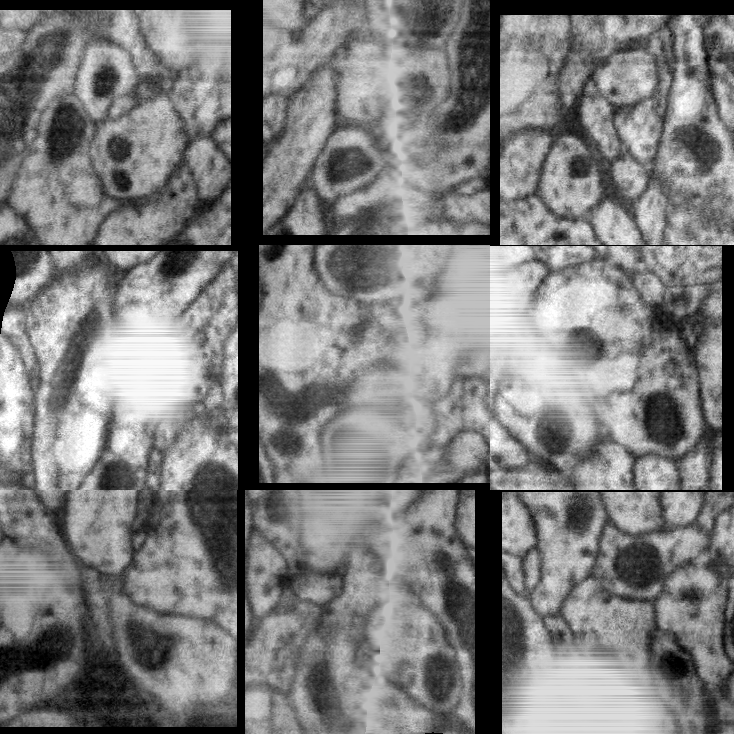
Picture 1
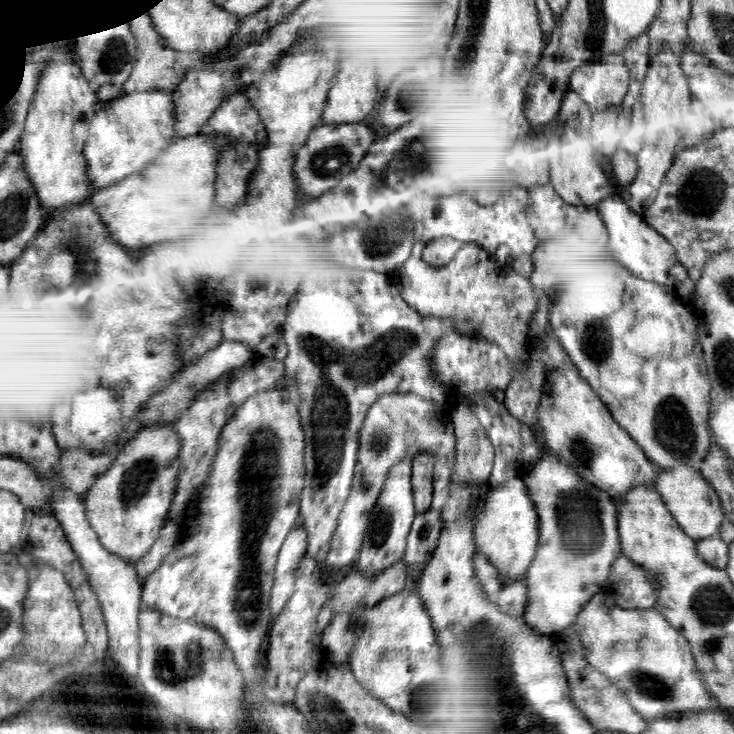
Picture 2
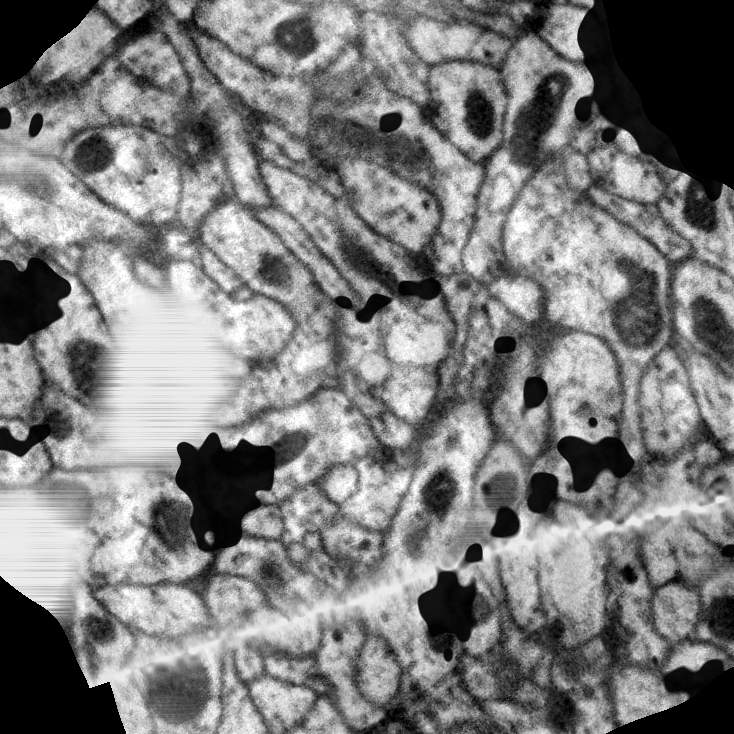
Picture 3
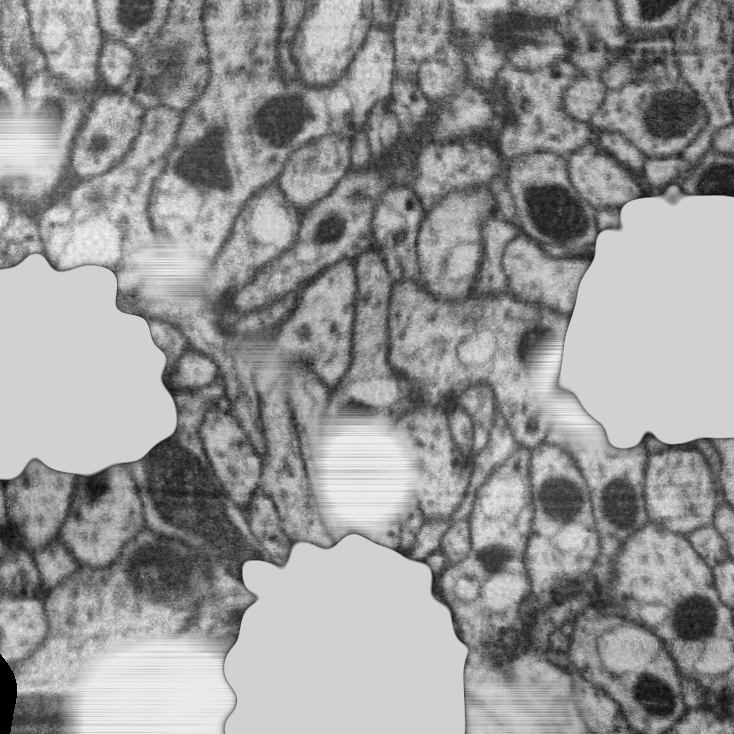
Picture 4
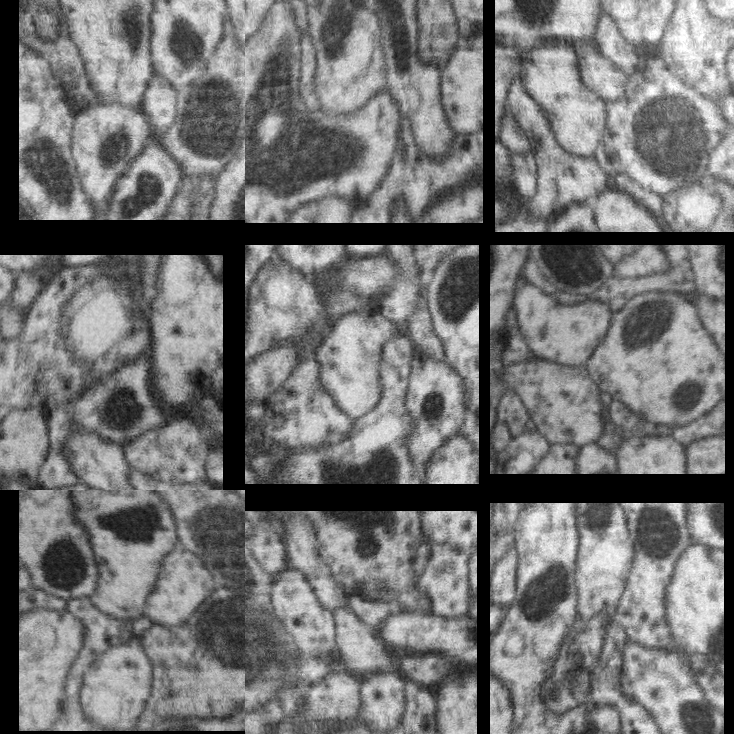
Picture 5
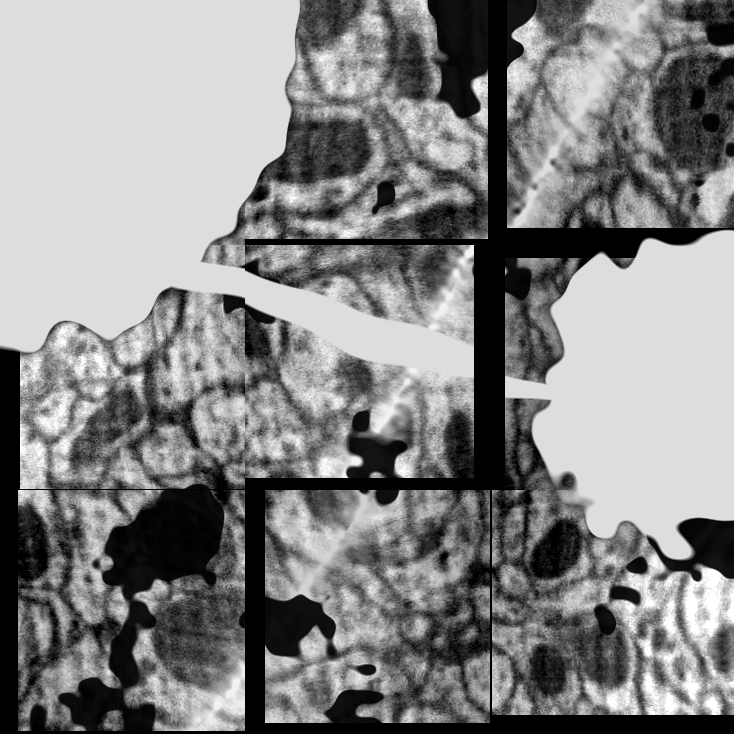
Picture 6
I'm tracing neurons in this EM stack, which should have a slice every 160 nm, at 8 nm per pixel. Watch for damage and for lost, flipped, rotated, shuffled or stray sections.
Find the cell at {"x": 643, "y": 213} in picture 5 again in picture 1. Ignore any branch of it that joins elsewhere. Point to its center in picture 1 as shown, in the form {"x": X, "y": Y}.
{"x": 572, "y": 184}

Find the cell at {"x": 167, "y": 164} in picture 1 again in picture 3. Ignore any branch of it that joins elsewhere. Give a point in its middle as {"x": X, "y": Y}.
{"x": 668, "y": 416}

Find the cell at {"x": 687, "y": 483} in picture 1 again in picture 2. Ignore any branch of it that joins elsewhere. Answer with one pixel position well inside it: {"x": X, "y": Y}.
{"x": 720, "y": 471}

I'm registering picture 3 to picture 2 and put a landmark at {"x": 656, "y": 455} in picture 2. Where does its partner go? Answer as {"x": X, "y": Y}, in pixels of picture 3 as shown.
{"x": 63, "y": 461}

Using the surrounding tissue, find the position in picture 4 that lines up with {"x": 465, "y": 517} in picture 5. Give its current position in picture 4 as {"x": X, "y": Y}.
{"x": 435, "y": 464}

